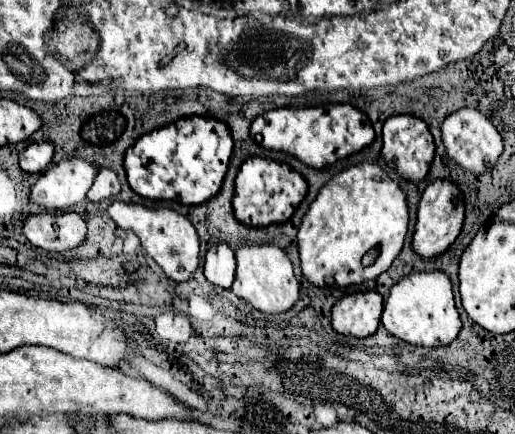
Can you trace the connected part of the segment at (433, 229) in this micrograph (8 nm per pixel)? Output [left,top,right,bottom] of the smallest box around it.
[413,180,463,258]

